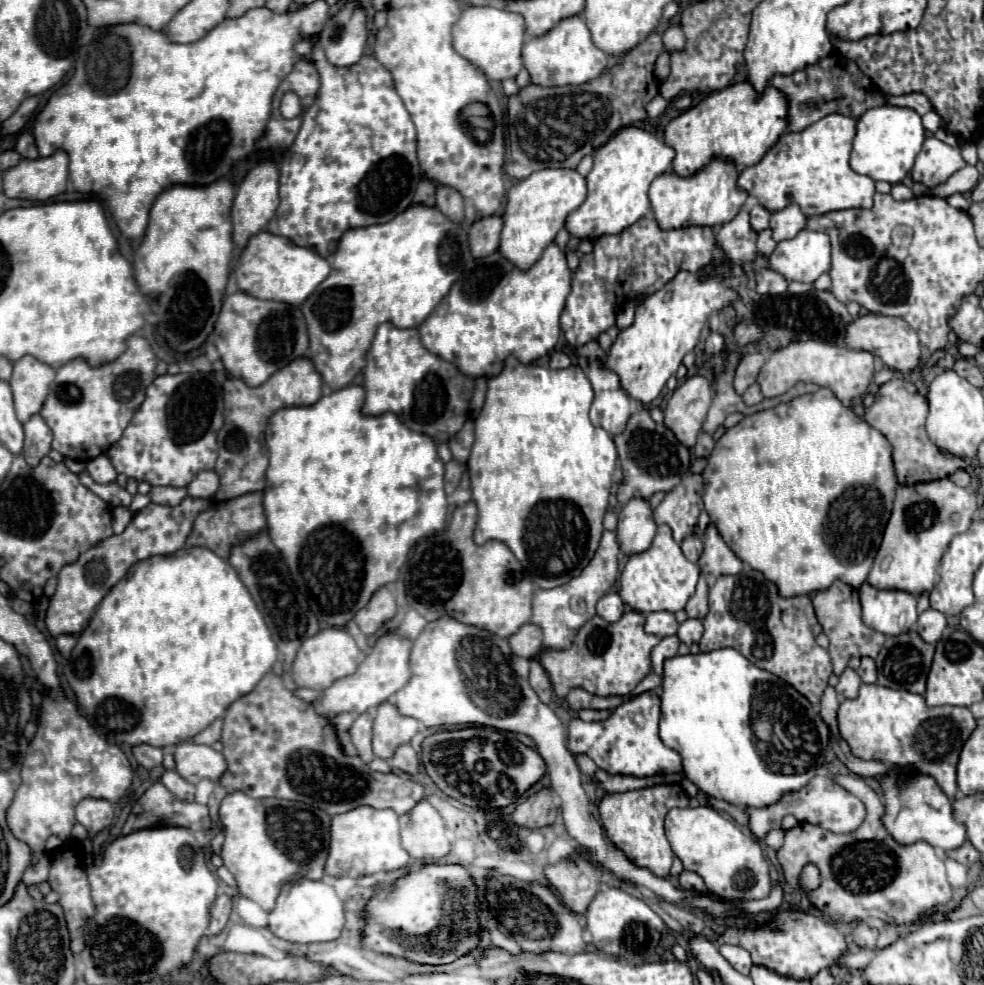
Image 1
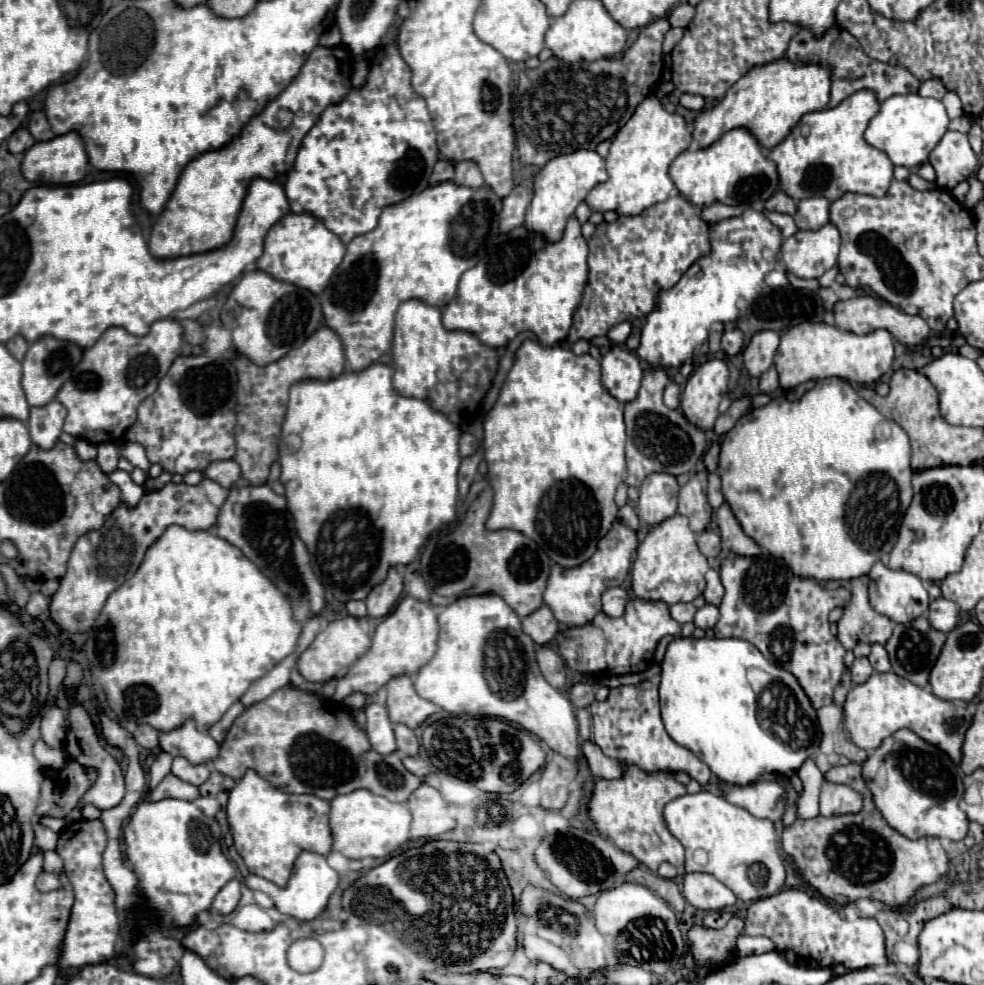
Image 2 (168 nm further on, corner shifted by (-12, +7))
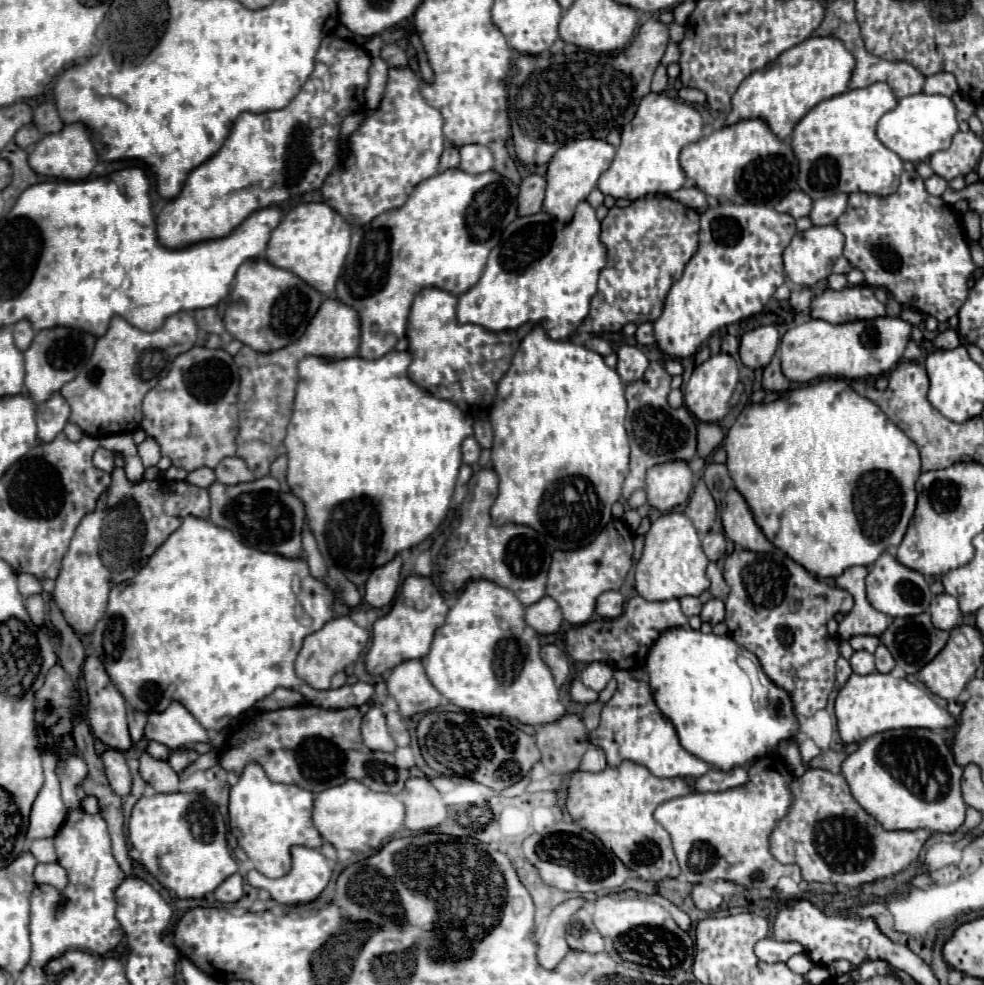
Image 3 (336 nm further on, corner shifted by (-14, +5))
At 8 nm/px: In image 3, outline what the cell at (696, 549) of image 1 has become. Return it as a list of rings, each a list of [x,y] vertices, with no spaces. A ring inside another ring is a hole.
[[[708,532],[702,538],[702,548],[704,548],[704,554],[708,556],[708,560],[712,560],[712,562],[720,560],[726,554],[726,538],[724,538],[724,534]]]

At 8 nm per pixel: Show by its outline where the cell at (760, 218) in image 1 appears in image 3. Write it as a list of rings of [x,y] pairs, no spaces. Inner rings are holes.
[[[800,188],[798,190],[792,190],[788,196],[784,196],[778,204],[776,204],[776,210],[778,212],[786,212],[794,218],[800,218],[800,216],[808,216],[810,214],[810,208],[812,208],[812,200],[810,196],[806,196],[806,192],[802,192]]]

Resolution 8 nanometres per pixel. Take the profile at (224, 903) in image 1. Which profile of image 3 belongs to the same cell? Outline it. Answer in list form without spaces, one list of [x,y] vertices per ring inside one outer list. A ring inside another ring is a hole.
[[[236,872],[234,876],[228,876],[216,890],[214,890],[214,898],[218,902],[238,902],[242,896],[242,886],[244,880],[242,876]]]

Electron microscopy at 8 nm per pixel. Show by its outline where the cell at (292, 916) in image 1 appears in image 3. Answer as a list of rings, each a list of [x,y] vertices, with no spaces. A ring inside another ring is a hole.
[[[294,846],[294,848],[290,848],[290,852],[292,852],[292,868],[290,868],[290,872],[286,876],[282,876],[282,878],[266,878],[258,870],[252,870],[252,872],[248,872],[248,882],[252,886],[256,886],[256,888],[268,890],[270,896],[276,902],[286,904],[286,906],[296,906],[296,904],[312,902],[314,898],[318,898],[318,894],[330,882],[330,876],[332,876],[330,862],[326,860],[326,856],[320,850],[306,848],[306,846]]]

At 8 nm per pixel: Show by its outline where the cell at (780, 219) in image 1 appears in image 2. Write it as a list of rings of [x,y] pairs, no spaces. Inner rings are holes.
[[[806,198],[798,202],[794,222],[798,230],[818,230],[828,224],[830,202],[826,198]]]

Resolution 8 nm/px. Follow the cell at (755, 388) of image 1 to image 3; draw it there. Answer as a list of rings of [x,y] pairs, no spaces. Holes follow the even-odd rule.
[[[774,356],[774,360],[764,368],[764,376],[762,376],[762,386],[766,390],[772,390],[772,392],[784,392],[790,388],[790,380],[782,374],[780,370],[780,358]]]

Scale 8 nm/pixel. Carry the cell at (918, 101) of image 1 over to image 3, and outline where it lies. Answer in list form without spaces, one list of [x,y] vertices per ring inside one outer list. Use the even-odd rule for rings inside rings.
[[[938,72],[934,76],[926,78],[924,84],[926,94],[942,94],[942,96],[954,96],[958,92],[958,84],[952,72]]]

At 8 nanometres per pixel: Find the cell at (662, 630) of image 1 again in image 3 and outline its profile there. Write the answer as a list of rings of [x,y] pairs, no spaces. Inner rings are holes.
[[[686,596],[686,598],[680,598],[680,604],[682,604],[682,612],[684,612],[688,618],[700,614],[700,610],[702,610],[702,602],[700,602],[700,598]]]

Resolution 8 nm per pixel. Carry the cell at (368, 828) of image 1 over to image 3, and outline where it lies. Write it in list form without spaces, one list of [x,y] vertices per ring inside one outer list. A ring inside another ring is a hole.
[[[348,780],[346,784],[340,784],[338,788],[326,788],[326,792],[320,792],[320,794],[316,796],[316,800],[314,800],[314,826],[318,828],[318,832],[320,832],[320,836],[322,836],[322,838],[324,838],[326,842],[330,842],[330,844],[332,844],[334,848],[346,848],[346,850],[354,850],[354,852],[372,852],[372,854],[374,854],[374,852],[378,852],[378,850],[380,850],[380,848],[382,848],[382,846],[384,846],[384,844],[386,844],[386,842],[388,842],[390,838],[392,838],[392,834],[394,834],[394,832],[398,832],[400,828],[402,828],[402,837],[416,836],[418,834],[423,834],[423,833],[414,832],[409,828],[406,828],[406,824],[404,824],[404,804],[400,802],[400,798],[398,798],[398,796],[394,796],[394,794],[390,794],[390,792],[370,792],[370,788],[366,788],[366,786],[364,786],[362,782],[358,782],[358,780]]]

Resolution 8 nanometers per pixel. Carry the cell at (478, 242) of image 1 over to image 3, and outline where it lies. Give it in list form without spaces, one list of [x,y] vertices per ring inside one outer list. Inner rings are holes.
[[[530,174],[522,180],[520,184],[520,194],[518,194],[518,214],[520,216],[530,216],[542,210],[544,202],[544,192],[546,192],[546,178],[540,174]]]

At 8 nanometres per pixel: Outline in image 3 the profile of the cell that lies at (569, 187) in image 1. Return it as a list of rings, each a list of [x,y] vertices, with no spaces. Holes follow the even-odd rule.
[[[574,140],[570,144],[564,144],[550,160],[548,164],[548,188],[546,188],[546,200],[544,210],[554,214],[560,222],[570,222],[576,210],[576,204],[584,200],[592,188],[596,186],[600,174],[610,168],[612,158],[616,154],[616,148],[608,144],[606,140]]]

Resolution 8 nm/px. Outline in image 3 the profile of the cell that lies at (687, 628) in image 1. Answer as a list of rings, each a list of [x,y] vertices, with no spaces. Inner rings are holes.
[[[718,598],[708,600],[708,602],[702,606],[700,618],[702,618],[704,622],[710,622],[712,626],[718,624],[718,622],[722,622],[722,620],[724,620],[724,602],[718,600]]]

